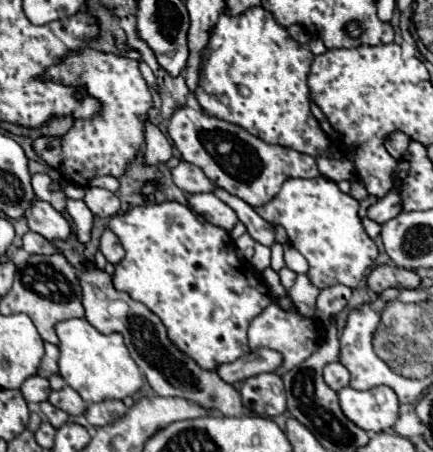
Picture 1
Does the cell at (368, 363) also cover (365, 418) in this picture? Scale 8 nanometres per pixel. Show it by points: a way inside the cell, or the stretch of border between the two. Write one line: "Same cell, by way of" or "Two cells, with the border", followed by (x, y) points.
Two cells, with the border (350, 386), (353, 389), (369, 390), (379, 385), (387, 385), (387, 387), (391, 387), (395, 391), (402, 406)

